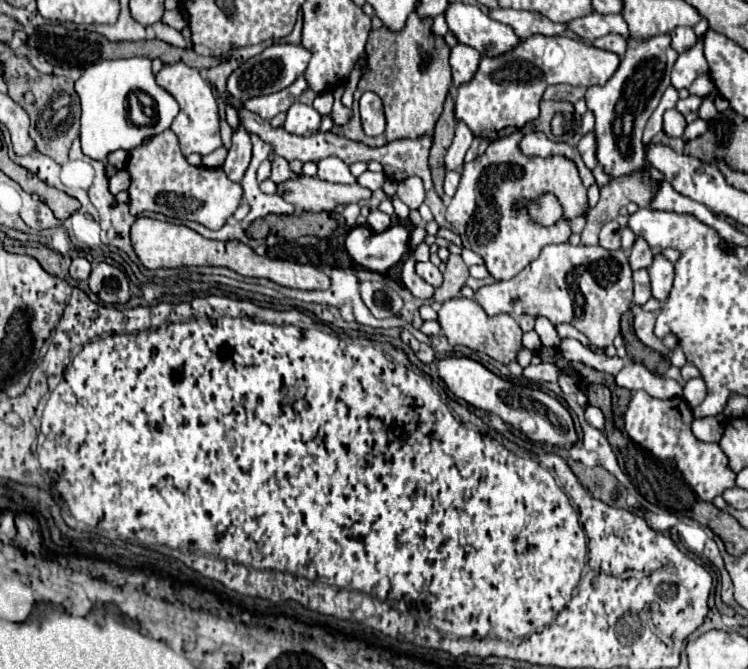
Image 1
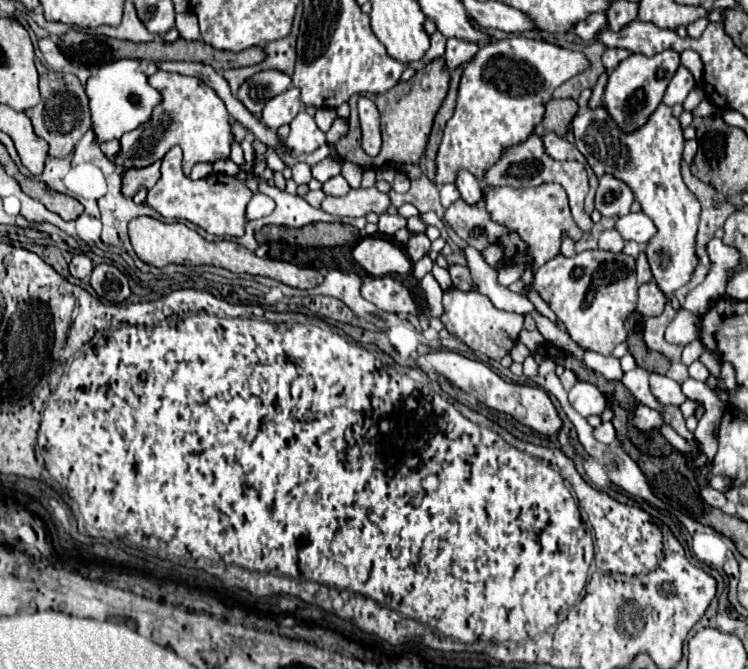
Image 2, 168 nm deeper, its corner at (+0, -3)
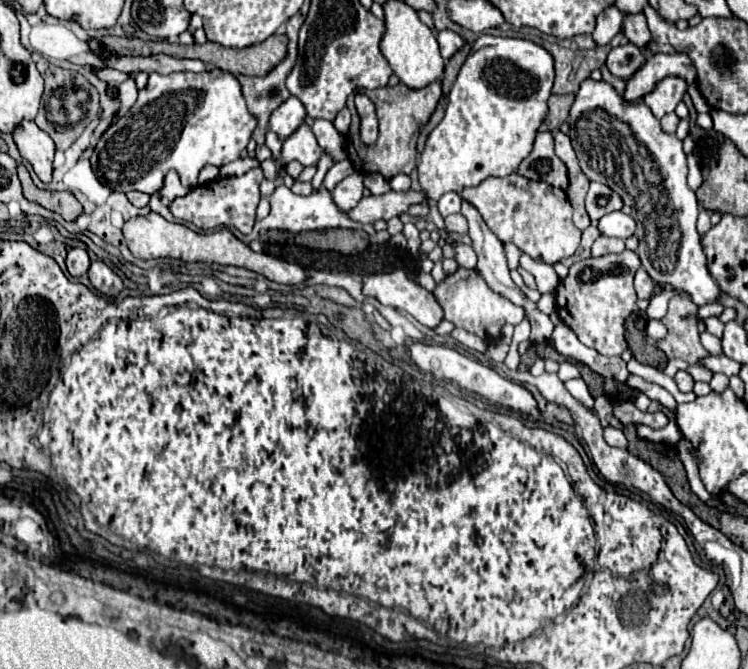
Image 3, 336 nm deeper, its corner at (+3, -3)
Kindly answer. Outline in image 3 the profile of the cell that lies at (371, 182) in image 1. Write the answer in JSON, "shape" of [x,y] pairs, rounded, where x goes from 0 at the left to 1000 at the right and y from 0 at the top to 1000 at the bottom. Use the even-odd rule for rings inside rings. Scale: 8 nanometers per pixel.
{"shape":[[[421,178],[418,184],[418,199],[429,217],[432,226],[443,229],[443,235],[448,241],[459,241],[464,238],[464,229],[461,229],[461,211],[459,211],[459,202],[445,190],[443,181],[434,181],[434,178]]]}

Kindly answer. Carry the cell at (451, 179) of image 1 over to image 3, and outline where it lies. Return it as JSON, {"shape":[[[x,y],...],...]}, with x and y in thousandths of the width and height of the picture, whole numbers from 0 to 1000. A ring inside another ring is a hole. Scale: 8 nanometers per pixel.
{"shape":[[[592,288],[592,294],[587,297],[584,306],[587,306],[587,318],[592,324],[598,324],[598,321],[616,315],[616,294],[611,288]]]}

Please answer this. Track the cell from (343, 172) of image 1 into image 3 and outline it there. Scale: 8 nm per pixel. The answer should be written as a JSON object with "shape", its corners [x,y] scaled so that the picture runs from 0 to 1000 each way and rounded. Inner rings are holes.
{"shape":[[[480,259],[467,262],[464,268],[459,268],[459,271],[445,283],[443,291],[445,291],[451,309],[464,318],[464,315],[472,312],[472,309],[483,300],[483,294],[485,294],[485,268],[483,268],[483,262],[480,262]]]}

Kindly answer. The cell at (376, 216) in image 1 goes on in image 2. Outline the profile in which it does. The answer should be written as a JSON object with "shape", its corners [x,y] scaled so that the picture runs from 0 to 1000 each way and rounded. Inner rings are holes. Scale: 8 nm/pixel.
{"shape":[[[511,318],[508,330],[505,330],[505,342],[511,351],[524,354],[529,345],[543,339],[543,327],[535,321],[524,321],[524,318]]]}

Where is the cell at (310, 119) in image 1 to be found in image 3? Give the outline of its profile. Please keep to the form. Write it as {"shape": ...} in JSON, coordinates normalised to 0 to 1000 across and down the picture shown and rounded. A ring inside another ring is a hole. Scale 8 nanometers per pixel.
{"shape":[[[405,184],[386,208],[378,211],[378,232],[373,238],[373,256],[386,241],[397,238],[405,250],[421,250],[429,232],[429,220],[418,205],[418,196]]]}

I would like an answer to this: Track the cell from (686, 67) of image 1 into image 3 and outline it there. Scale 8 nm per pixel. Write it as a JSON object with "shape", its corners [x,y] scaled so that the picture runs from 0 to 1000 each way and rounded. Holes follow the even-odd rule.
{"shape":[[[889,115],[860,145],[860,154],[870,163],[870,169],[878,178],[884,178],[886,172],[902,166],[905,154],[913,148],[916,136],[918,136],[918,124],[913,118]]]}

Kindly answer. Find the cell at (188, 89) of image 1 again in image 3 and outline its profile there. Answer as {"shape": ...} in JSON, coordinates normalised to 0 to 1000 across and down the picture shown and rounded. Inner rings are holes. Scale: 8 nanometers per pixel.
{"shape":[[[298,103],[229,112],[202,109],[180,157],[130,211],[122,250],[140,280],[162,288],[189,286],[207,291],[215,286],[226,253],[239,259],[247,280],[261,280],[263,262],[274,247],[295,250],[320,238],[341,190],[344,178],[333,169],[322,124],[311,109]]]}

